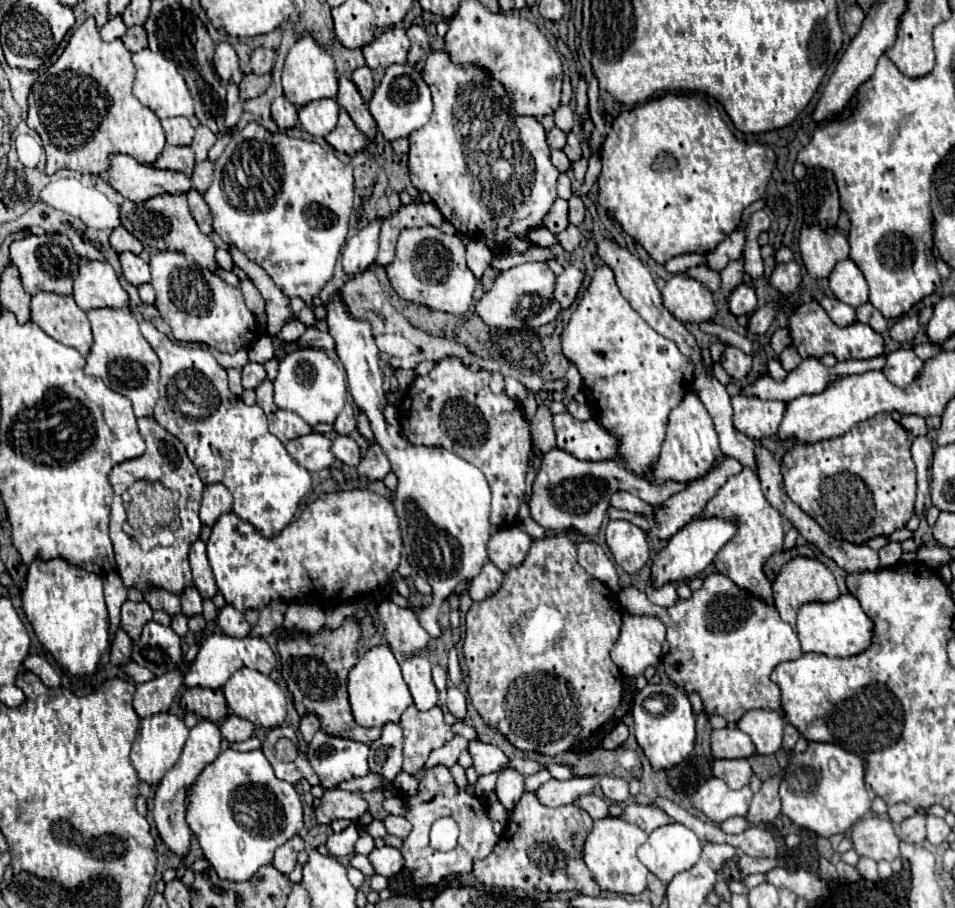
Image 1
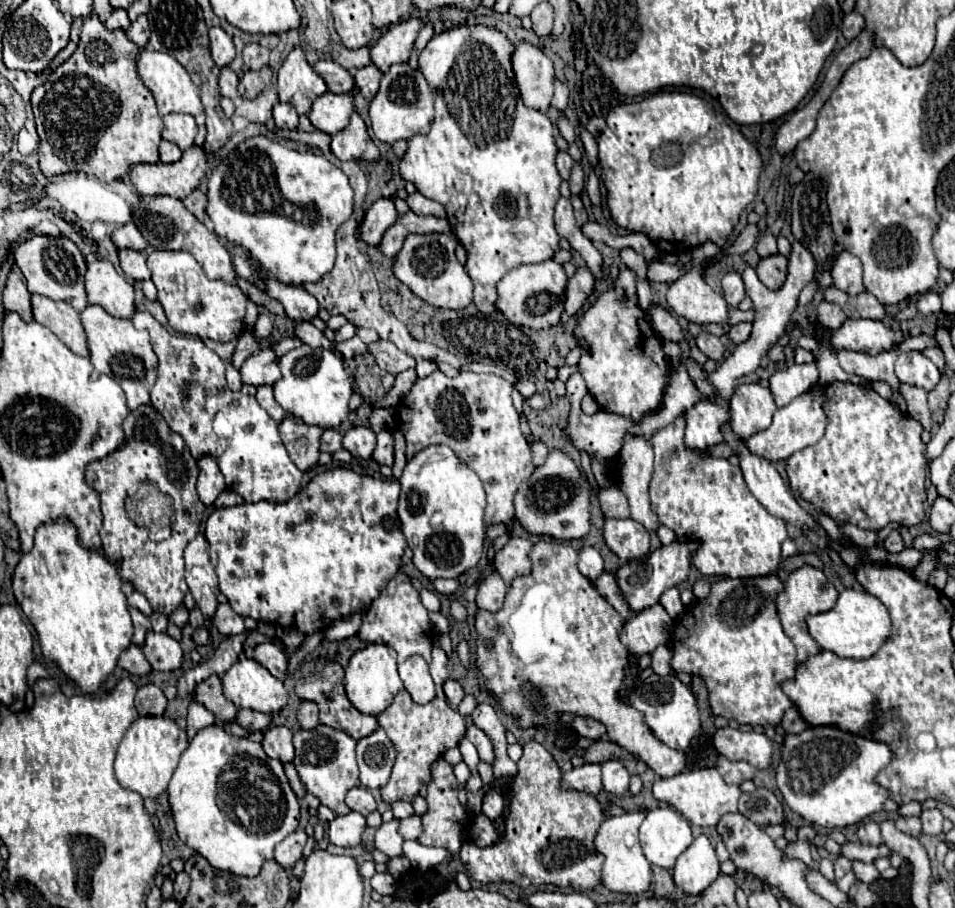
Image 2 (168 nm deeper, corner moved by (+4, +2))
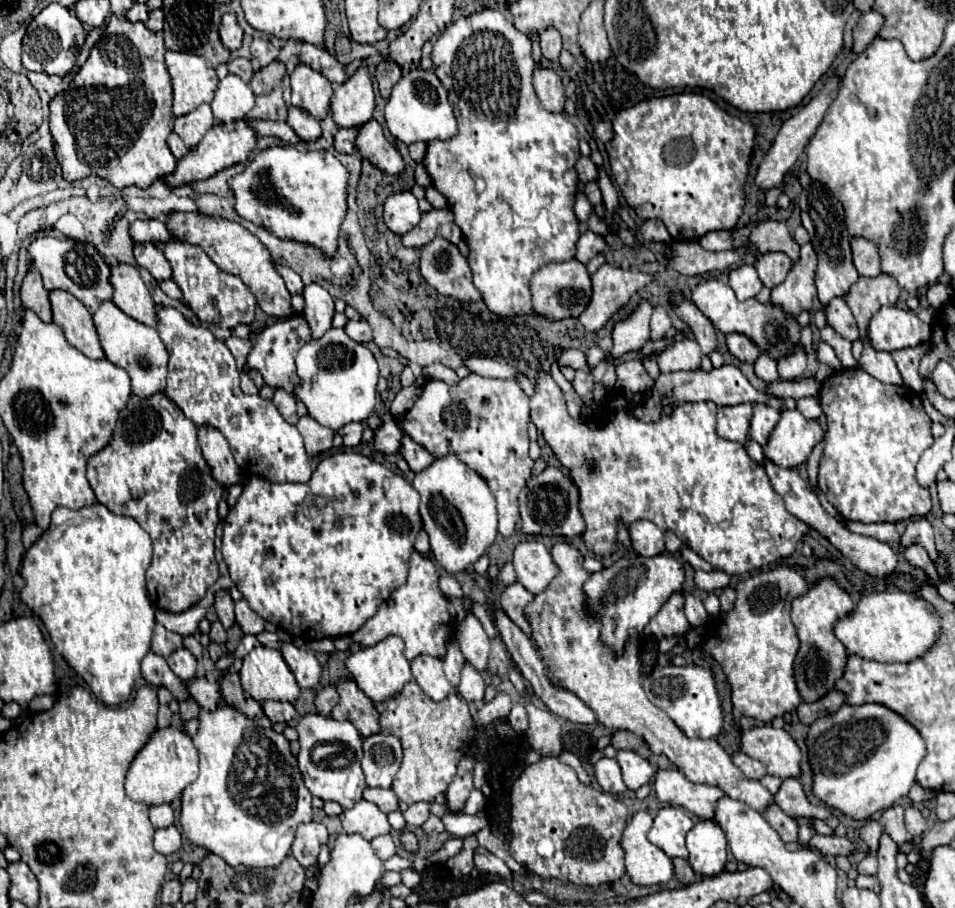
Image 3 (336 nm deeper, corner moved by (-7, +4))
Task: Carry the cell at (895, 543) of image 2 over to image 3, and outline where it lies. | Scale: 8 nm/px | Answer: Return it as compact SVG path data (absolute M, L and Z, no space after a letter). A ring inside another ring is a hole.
M925 517L912 519L908 522L900 543L904 547L914 545L914 543L924 547L933 563L939 558L935 547L933 528Z

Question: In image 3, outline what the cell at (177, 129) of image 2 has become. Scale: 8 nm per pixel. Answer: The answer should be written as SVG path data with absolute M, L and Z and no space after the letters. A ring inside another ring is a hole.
M204 103L204 105L198 105L192 113L176 117L174 131L182 137L188 149L194 149L200 143L200 139L210 131L212 125L214 125L214 117L212 117L210 105Z

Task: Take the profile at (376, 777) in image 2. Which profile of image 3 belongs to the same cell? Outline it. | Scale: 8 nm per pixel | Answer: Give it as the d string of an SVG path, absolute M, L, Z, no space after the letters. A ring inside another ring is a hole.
M376 733L364 739L362 769L368 787L392 787L392 781L402 763L400 741L392 735Z

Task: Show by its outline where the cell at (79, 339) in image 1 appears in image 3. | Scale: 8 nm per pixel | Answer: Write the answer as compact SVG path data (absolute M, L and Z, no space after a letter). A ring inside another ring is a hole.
M52 291L50 293L54 323L62 327L66 341L82 351L86 357L104 359L104 351L98 341L98 333L92 323L92 315L88 309L68 291Z

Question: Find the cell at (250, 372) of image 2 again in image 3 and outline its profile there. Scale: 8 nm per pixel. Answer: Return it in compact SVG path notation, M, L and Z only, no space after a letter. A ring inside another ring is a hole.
M290 315L288 319L278 321L278 323L270 325L270 327L264 327L262 331L250 333L248 339L252 341L252 349L250 349L248 357L246 357L244 369L246 371L250 371L250 369L260 371L266 385L272 387L272 389L286 389L288 393L294 393L294 389L302 383L300 377L296 375L294 357L296 357L298 349L312 339L310 327L308 327L304 315Z

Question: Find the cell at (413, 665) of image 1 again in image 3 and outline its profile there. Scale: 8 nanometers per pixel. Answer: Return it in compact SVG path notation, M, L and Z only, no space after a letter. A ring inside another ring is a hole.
M420 655L412 661L412 675L420 689L432 699L432 701L442 701L448 697L452 691L452 685L444 677L442 671L442 661L436 657Z

